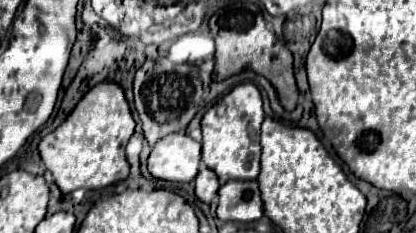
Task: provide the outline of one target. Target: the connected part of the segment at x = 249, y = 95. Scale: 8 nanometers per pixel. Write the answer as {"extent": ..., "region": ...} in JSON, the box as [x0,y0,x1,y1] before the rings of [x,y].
{"extent":[202,84,264,184],"region":[[[238,84],[202,118],[202,162],[216,172],[220,184],[228,180],[256,180],[260,174],[260,126],[264,120],[260,90],[252,84]]]}

